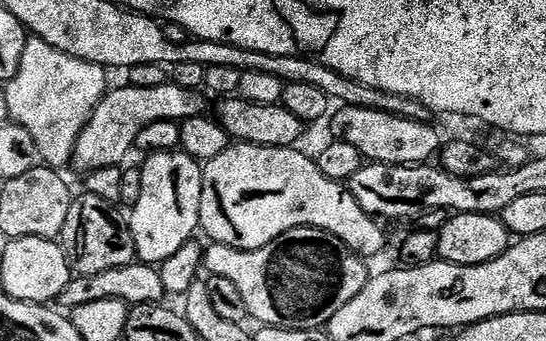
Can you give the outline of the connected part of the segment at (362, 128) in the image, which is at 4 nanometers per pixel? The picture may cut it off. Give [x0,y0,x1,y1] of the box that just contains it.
[330,106,441,167]

